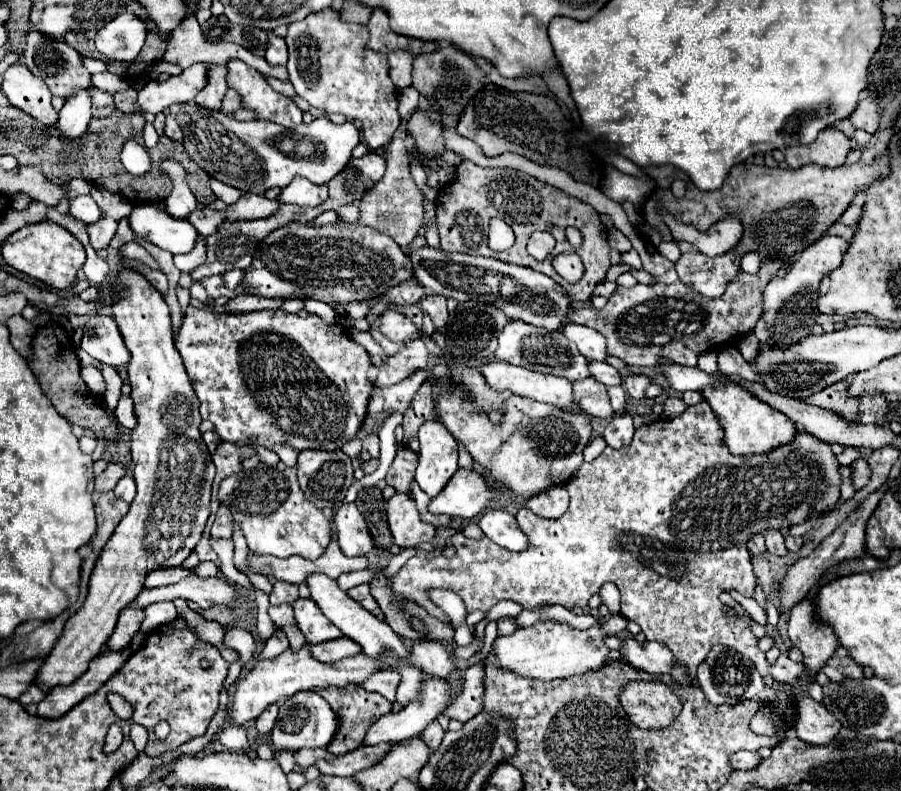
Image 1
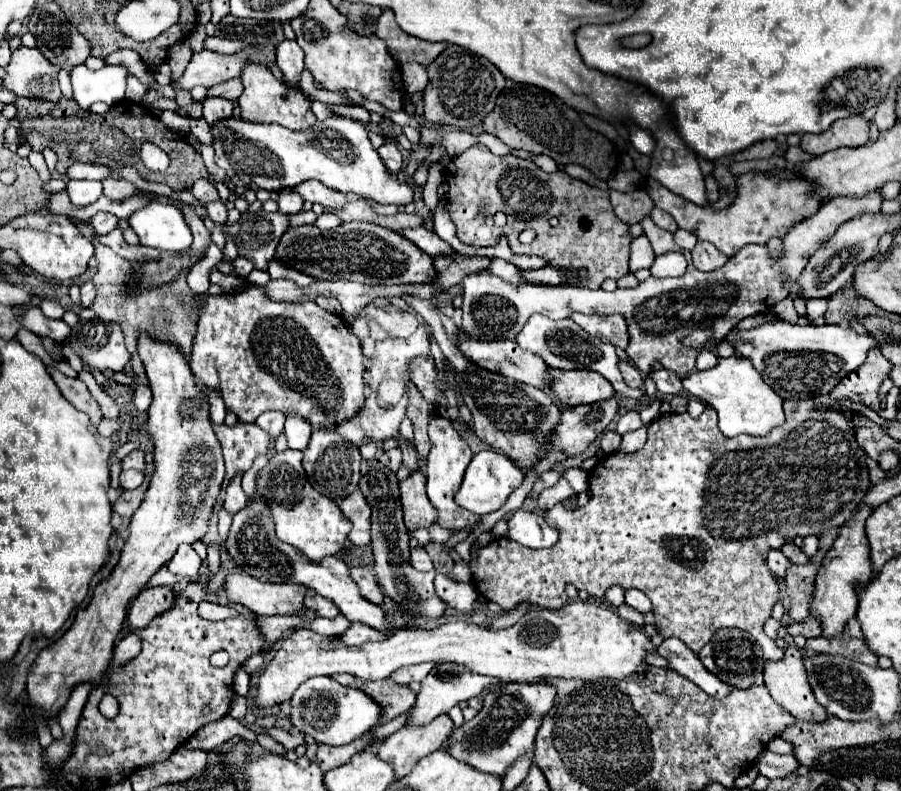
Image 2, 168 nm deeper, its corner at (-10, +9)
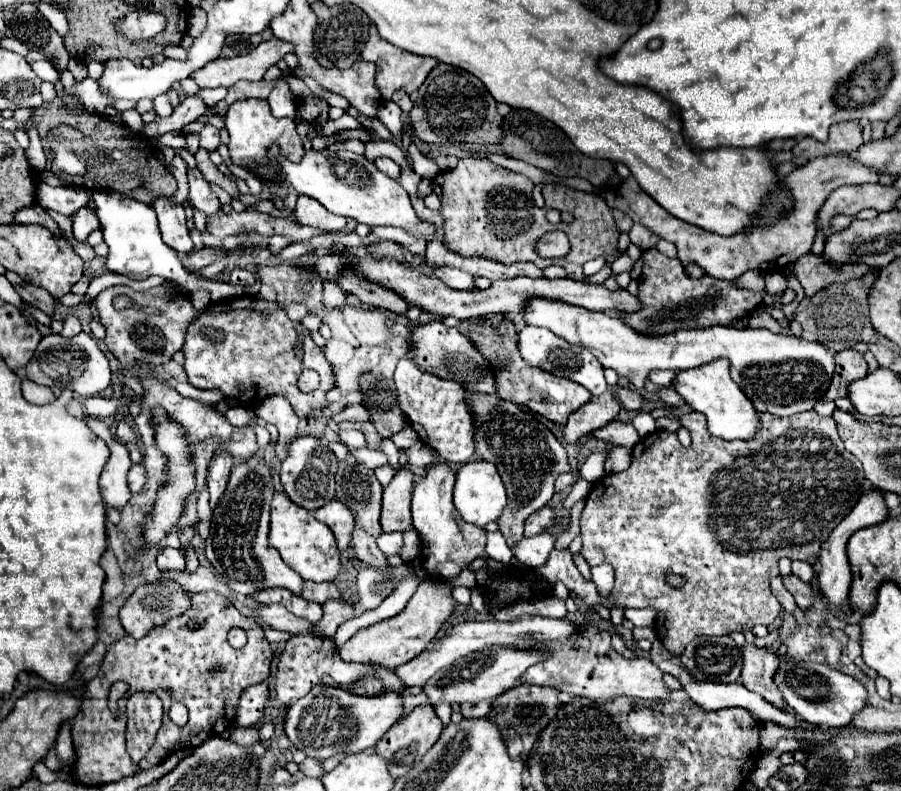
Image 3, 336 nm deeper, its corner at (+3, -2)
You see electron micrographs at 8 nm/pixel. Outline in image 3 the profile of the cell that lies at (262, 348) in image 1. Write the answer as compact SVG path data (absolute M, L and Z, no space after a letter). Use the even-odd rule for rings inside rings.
M232 298L224 302L210 304L186 332L184 342L184 356L186 356L186 374L188 382L196 388L218 388L224 392L226 398L236 398L244 406L256 406L260 400L272 394L280 394L290 400L294 412L300 418L316 418L322 414L326 404L326 390L334 386L334 376L328 360L324 358L322 350L312 342L310 332L302 328L300 322L288 320L286 312L276 306L276 302L260 300L260 298ZM214 326L224 332L224 340L210 344L202 336L202 328ZM302 334L302 350L304 356L296 358L298 338ZM312 368L320 374L320 386L310 392L302 394L296 386L298 376L302 370Z

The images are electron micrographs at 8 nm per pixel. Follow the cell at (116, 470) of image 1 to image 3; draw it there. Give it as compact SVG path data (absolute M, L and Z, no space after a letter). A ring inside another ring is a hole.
M134 464L128 472L128 484L130 484L130 490L132 494L138 494L142 488L144 488L144 482L146 482L146 470L142 464Z

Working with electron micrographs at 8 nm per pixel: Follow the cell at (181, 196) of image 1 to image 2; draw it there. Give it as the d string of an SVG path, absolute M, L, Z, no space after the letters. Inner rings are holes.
M199 179L195 181L195 185L191 187L191 195L201 201L201 203L209 203L209 201L217 201L219 195L217 195L217 189L215 185L209 181L209 179Z

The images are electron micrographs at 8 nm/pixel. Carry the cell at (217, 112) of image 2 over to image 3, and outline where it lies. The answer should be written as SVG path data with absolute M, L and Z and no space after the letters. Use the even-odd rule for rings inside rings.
M206 124L198 136L200 136L200 146L208 152L214 152L220 146L220 130L214 128L212 124Z

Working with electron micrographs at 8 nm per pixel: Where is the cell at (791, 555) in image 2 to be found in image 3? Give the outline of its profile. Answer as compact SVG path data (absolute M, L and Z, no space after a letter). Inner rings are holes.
M788 576L788 578L784 578L784 584L786 584L788 592L794 596L798 608L800 608L802 612L810 610L812 602L814 602L814 592L812 592L810 584L804 584L804 582L802 582L800 578L796 578L796 576Z

